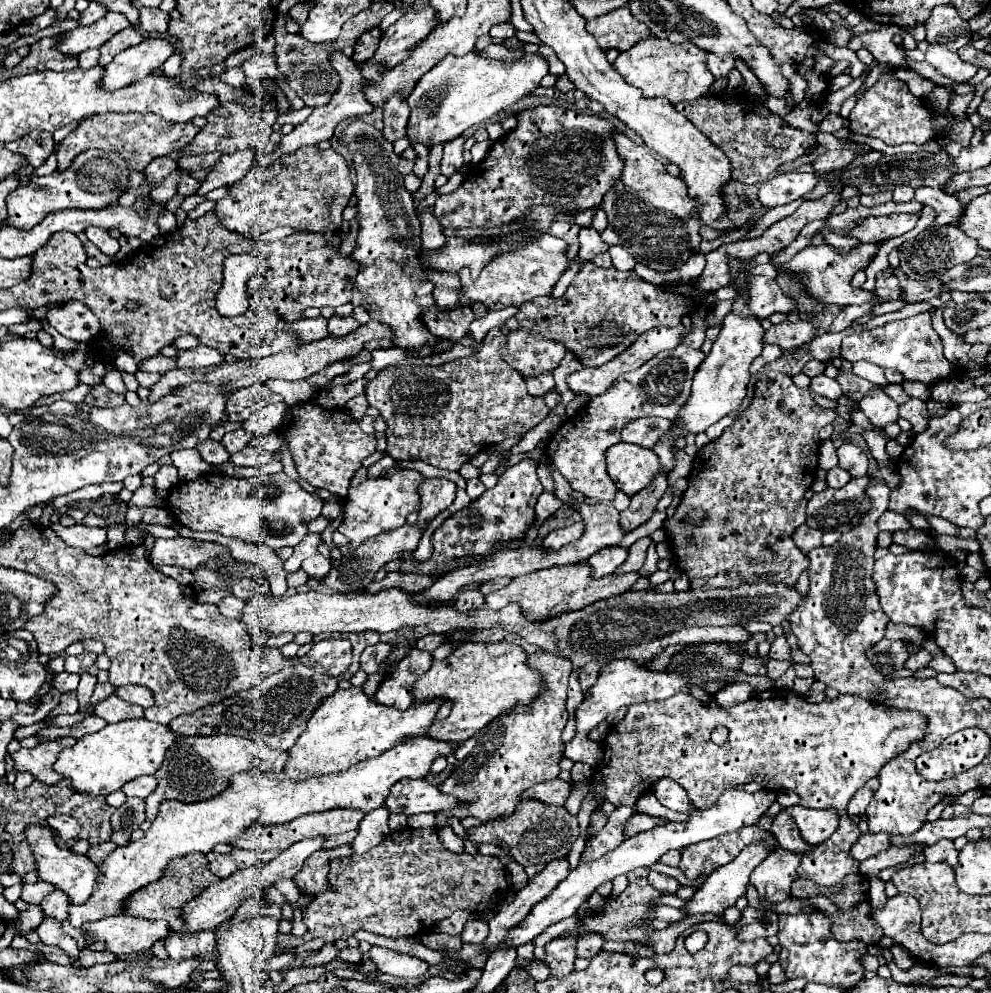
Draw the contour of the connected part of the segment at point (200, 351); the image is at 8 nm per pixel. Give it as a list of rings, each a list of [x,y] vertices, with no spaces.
[[[208,346],[182,350],[176,356],[176,368],[202,368],[202,366],[212,366],[212,364],[222,364],[222,362],[224,362],[224,354]]]

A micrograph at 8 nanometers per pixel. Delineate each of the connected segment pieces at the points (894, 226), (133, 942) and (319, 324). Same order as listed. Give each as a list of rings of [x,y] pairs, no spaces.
[[[890,214],[890,216],[870,216],[852,228],[850,236],[860,242],[882,242],[912,230],[918,222],[918,214]]]
[[[118,914],[90,922],[84,926],[86,942],[104,940],[106,950],[116,956],[122,954],[144,954],[156,940],[164,940],[170,932],[166,920],[144,920],[130,914]]]
[[[318,316],[318,318],[300,318],[290,326],[290,330],[294,330],[300,336],[302,344],[308,344],[312,340],[320,340],[320,338],[328,336],[326,324],[328,322],[322,316]]]

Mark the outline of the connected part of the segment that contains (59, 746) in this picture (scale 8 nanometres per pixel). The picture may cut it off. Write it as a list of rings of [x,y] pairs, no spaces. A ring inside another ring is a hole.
[[[58,738],[58,740],[52,740],[52,742],[40,742],[36,748],[28,750],[28,748],[20,748],[18,752],[10,754],[14,758],[14,764],[16,764],[16,770],[22,772],[32,772],[36,780],[44,782],[44,784],[56,784],[62,780],[62,774],[58,774],[52,766],[58,758],[58,752],[64,750],[64,748],[70,748],[74,746],[78,740],[76,738]]]

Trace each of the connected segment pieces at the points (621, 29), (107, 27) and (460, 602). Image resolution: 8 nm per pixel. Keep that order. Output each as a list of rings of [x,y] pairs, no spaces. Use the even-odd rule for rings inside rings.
[[[618,8],[608,14],[590,18],[586,22],[586,30],[596,38],[602,50],[618,48],[620,52],[634,46],[634,42],[650,36],[650,28],[638,22],[628,8]]]
[[[106,12],[104,18],[90,26],[78,26],[76,30],[70,30],[64,40],[60,42],[60,48],[64,54],[80,54],[88,48],[98,48],[106,40],[110,40],[116,32],[130,28],[130,22],[120,12]]]
[[[468,588],[468,590],[460,590],[456,596],[454,606],[458,610],[474,610],[474,608],[482,608],[484,606],[484,594],[480,592],[480,588]]]

